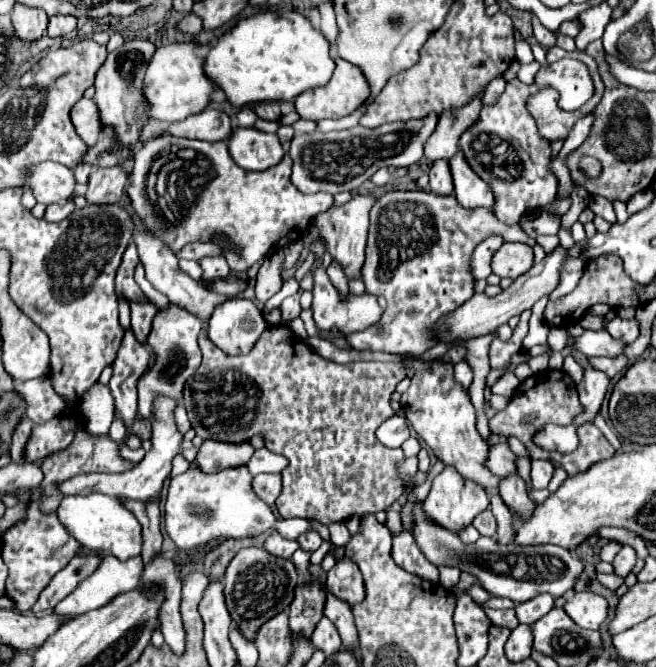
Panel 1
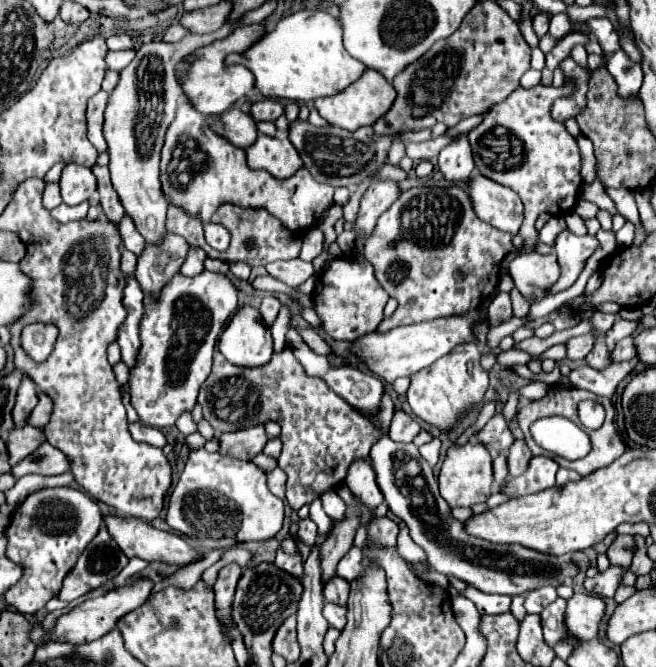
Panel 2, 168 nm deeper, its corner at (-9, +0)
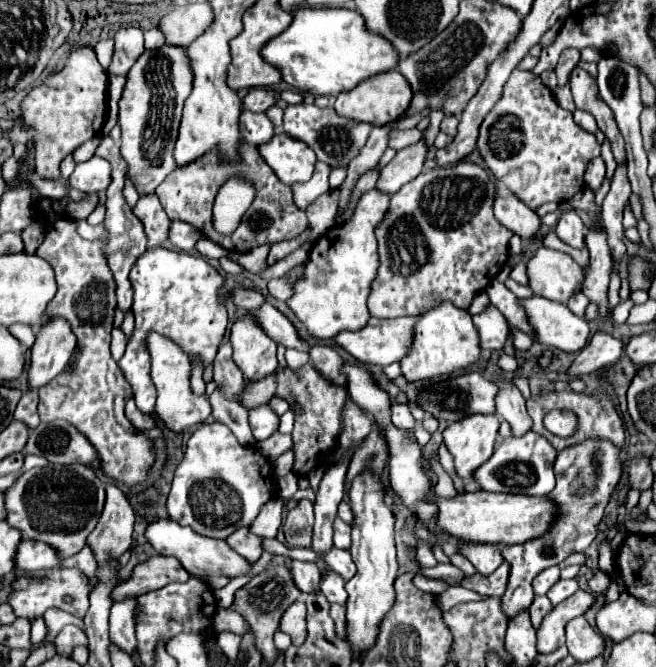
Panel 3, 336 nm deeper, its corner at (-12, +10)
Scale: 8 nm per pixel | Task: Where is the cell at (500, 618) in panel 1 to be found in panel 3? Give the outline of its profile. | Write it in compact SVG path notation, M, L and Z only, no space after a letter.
M504 561L492 575L480 575L480 573L476 573L476 575L464 577L460 585L468 587L468 589L474 589L480 595L502 597L504 589L506 589L506 583L508 583L508 571L510 571L510 565Z

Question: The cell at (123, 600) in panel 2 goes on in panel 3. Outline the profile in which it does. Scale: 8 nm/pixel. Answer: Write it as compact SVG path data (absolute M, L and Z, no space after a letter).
M154 555L148 561L134 567L130 579L122 581L112 591L112 599L118 601L120 597L138 597L138 595L144 595L148 591L160 589L168 583L188 581L188 579L190 579L190 575L180 565L180 561L176 561L176 557Z

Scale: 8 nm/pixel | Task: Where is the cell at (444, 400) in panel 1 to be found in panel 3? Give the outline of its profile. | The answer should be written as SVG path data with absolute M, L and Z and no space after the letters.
M442 301L418 315L410 351L400 359L400 367L408 381L432 383L434 379L444 379L452 371L476 363L478 357L480 357L480 341L470 313L454 307L450 301Z

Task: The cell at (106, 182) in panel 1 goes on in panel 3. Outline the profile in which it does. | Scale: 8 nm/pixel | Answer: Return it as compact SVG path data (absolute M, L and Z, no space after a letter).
M106 135L102 139L102 143L100 143L100 147L96 149L96 155L104 157L112 165L112 183L106 189L108 201L106 201L106 219L104 219L104 229L106 229L106 239L104 239L106 249L104 249L104 253L106 253L108 267L110 267L112 277L114 277L114 283L116 283L118 307L122 311L128 311L132 307L132 287L130 287L130 281L128 281L128 273L132 269L132 261L136 261L136 257L140 257L140 253L144 253L144 249L148 245L148 235L144 231L142 221L132 213L132 207L126 203L126 199L122 195L124 177L126 177L128 165L126 165L126 161L120 155L120 145L110 135Z

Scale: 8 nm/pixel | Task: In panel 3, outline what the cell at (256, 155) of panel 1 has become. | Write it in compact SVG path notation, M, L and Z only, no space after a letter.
M276 135L268 145L260 145L260 155L272 165L274 173L284 181L286 185L294 183L306 183L316 165L316 153L302 141L296 141L288 135Z

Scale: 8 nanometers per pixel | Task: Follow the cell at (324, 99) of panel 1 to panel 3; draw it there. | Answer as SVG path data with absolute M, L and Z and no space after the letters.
M392 71L392 73L380 73L380 77L370 77L368 81L362 81L356 89L348 93L340 93L336 97L334 107L336 107L336 113L340 113L340 117L348 117L348 119L382 127L402 117L408 111L410 101L412 101L412 89L408 81L398 71Z

